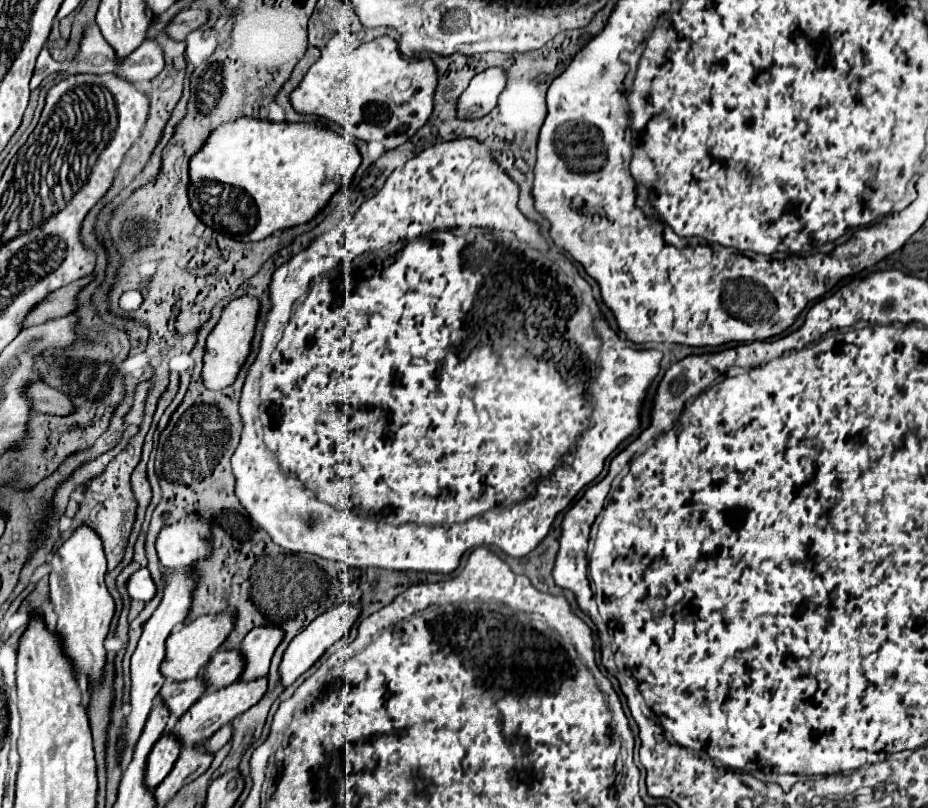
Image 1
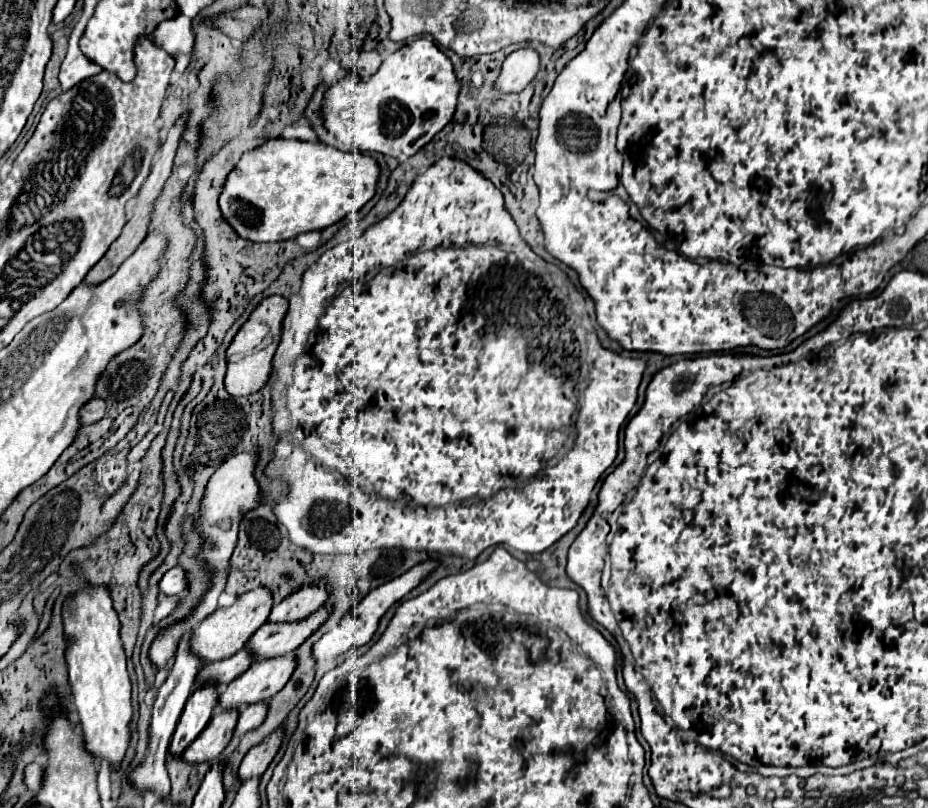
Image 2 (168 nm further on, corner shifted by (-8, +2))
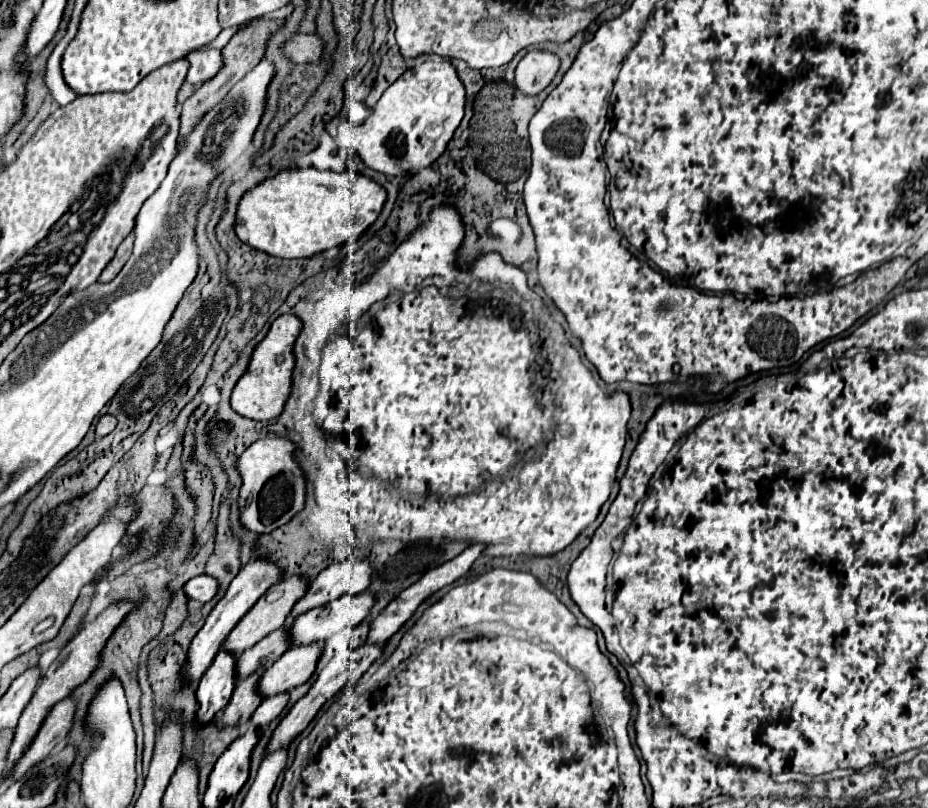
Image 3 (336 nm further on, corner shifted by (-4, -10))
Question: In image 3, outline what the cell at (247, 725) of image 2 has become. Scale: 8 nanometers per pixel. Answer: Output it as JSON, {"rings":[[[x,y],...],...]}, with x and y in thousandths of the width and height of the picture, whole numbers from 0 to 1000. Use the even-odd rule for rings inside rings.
{"rings":[[[302,856],[302,859],[297,859],[297,861],[287,864],[287,866],[278,874],[278,879],[274,881],[274,886],[272,886],[272,899],[284,901],[287,896],[291,896],[291,894],[308,876],[308,871],[310,871],[310,856]]]}

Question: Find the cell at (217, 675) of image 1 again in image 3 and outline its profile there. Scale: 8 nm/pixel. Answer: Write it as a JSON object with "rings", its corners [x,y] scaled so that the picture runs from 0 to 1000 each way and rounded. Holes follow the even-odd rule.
{"rings":[[[392,730],[384,738],[366,738],[345,752],[336,752],[323,760],[313,772],[315,797],[347,795],[366,780],[384,777],[405,748],[407,735]]]}

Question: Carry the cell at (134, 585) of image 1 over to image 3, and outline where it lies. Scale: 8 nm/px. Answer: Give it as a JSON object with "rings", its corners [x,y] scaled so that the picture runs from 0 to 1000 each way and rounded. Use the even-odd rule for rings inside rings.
{"rings":[[[218,710],[218,713],[211,713],[207,715],[203,723],[200,723],[200,735],[207,740],[207,743],[216,743],[216,745],[226,745],[233,733],[235,733],[237,723],[233,715],[224,713],[224,710]]]}

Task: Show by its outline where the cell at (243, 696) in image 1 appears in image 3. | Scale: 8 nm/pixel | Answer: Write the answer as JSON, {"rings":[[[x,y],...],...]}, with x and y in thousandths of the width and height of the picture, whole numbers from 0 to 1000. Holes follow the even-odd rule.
{"rings":[[[349,795],[315,800],[313,804],[308,804],[293,824],[284,829],[278,849],[280,859],[284,864],[291,864],[295,859],[328,847],[338,834],[347,804],[349,804]]]}

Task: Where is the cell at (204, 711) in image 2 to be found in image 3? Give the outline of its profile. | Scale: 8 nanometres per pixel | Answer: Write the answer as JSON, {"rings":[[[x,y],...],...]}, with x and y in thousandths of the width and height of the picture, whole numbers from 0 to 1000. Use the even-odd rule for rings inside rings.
{"rings":[[[237,804],[224,832],[216,839],[211,864],[213,864],[213,884],[211,894],[226,894],[233,881],[237,881],[254,849],[254,812],[250,807]],[[246,832],[246,834],[244,834]]]}

